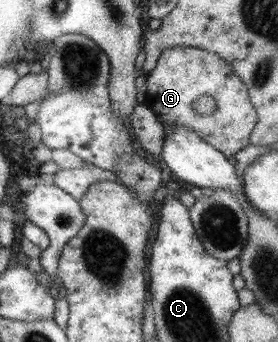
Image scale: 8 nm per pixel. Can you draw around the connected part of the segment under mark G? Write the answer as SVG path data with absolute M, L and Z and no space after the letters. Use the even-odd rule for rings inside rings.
M172 47L163 50L146 77L146 96L143 104L148 106L162 126L182 126L182 128L190 128L192 132L196 132L196 136L200 136L200 140L204 140L206 144L213 146L224 156L232 156L234 152L238 152L240 148L244 148L250 144L249 138L252 129L256 124L256 111L250 104L248 93L244 83L232 72L232 68L224 62L216 53L205 51L201 48L194 47ZM198 96L210 96L216 107L212 112L202 116L192 109L192 102Z

